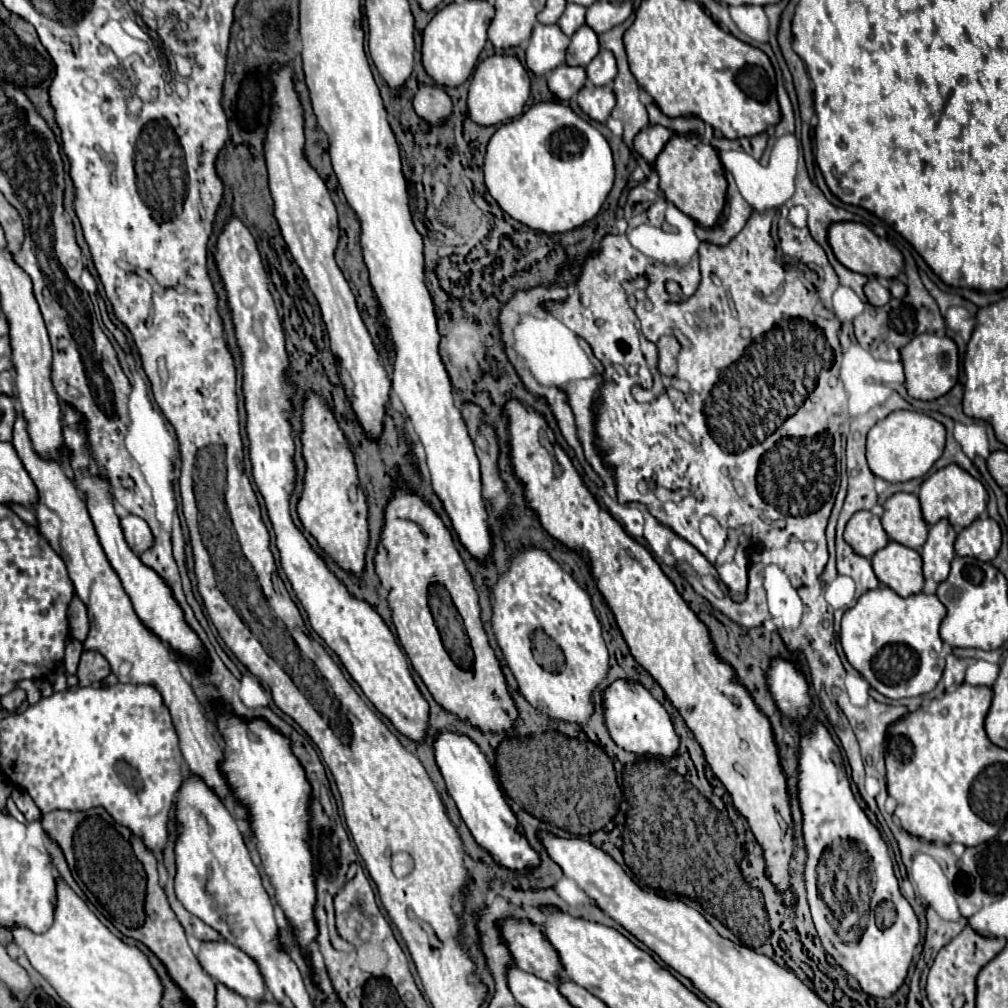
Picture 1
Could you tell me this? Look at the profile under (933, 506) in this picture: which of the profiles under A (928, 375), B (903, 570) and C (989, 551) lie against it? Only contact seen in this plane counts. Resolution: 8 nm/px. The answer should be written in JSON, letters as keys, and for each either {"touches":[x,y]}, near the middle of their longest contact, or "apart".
{"A":"apart","B":"apart","C":{"touches":[970,523]}}

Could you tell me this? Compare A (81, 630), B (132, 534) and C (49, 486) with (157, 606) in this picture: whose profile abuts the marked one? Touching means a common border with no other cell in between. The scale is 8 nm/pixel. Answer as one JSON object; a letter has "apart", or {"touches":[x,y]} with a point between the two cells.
{"A":"apart","B":{"touches":[126,540]},"C":{"touches":[116,571]}}

